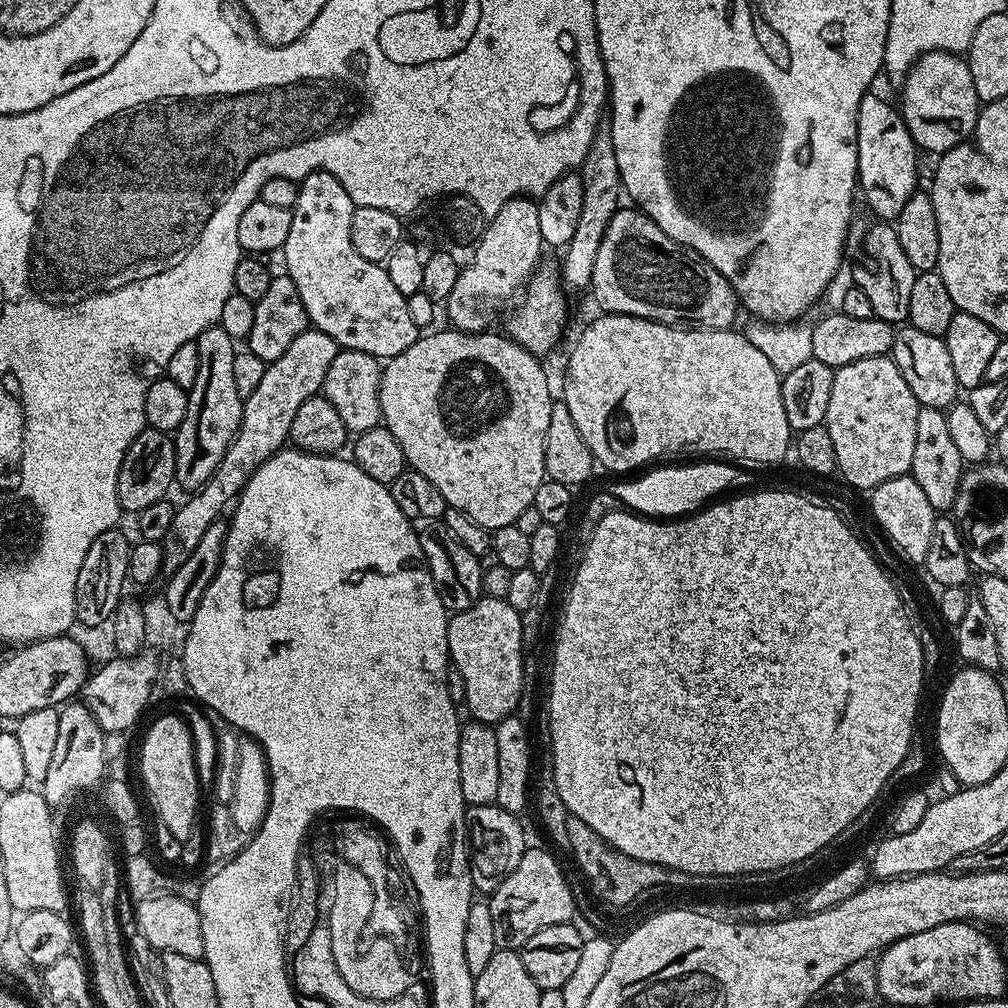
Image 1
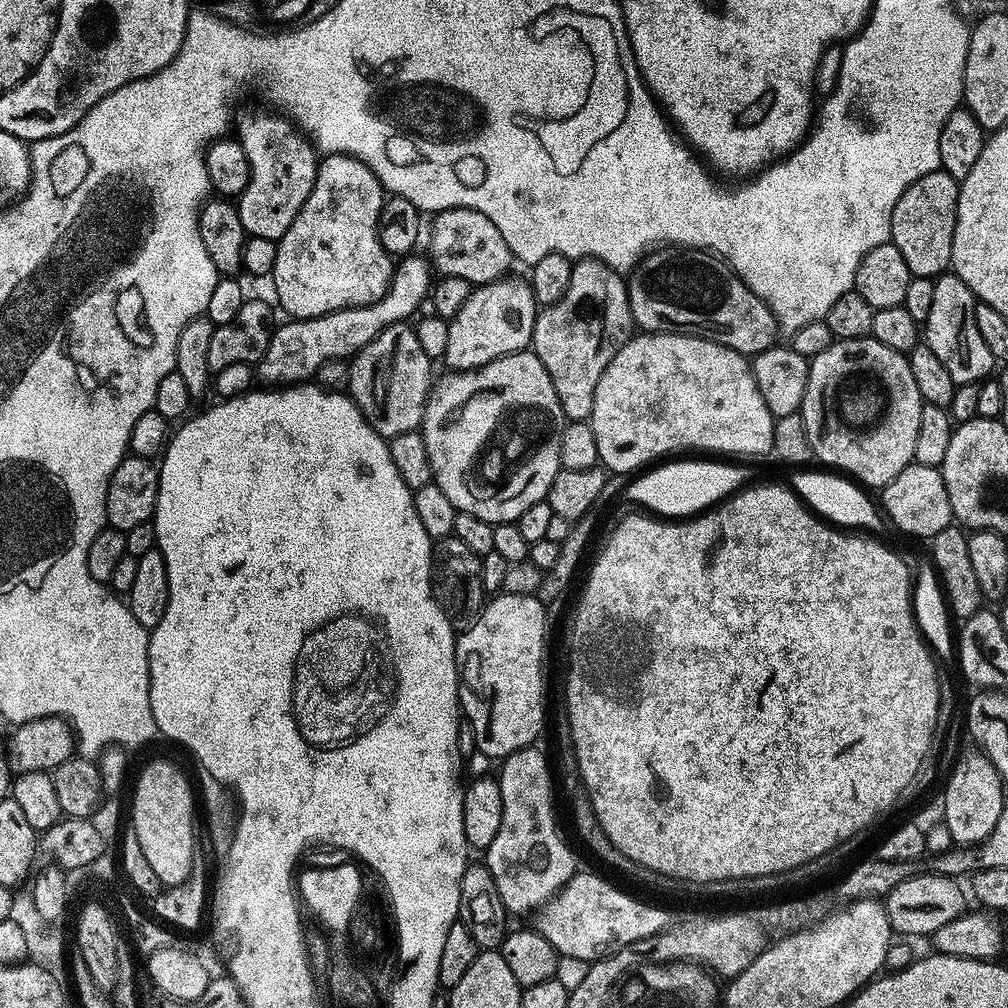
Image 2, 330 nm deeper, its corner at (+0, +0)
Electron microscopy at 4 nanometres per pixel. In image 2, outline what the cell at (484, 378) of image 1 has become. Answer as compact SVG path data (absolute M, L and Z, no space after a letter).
M521 350L480 368L448 370L439 380L440 377L431 385L422 421L434 482L450 498L457 513L475 516L493 526L519 521L530 506L547 497L554 478L562 470L560 448L566 417L551 373L535 351Z

